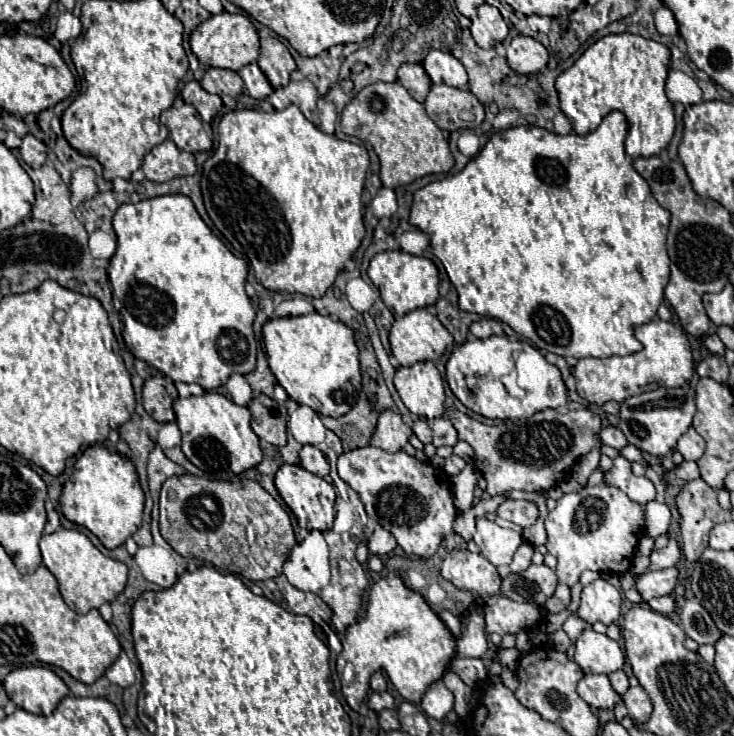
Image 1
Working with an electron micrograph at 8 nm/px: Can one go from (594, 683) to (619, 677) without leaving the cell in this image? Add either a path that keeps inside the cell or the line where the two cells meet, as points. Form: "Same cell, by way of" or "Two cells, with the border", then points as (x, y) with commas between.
Two cells, with the border (608, 675), (608, 678), (612, 683), (612, 688), (614, 688), (614, 690), (616, 690), (618, 694), (622, 695)

